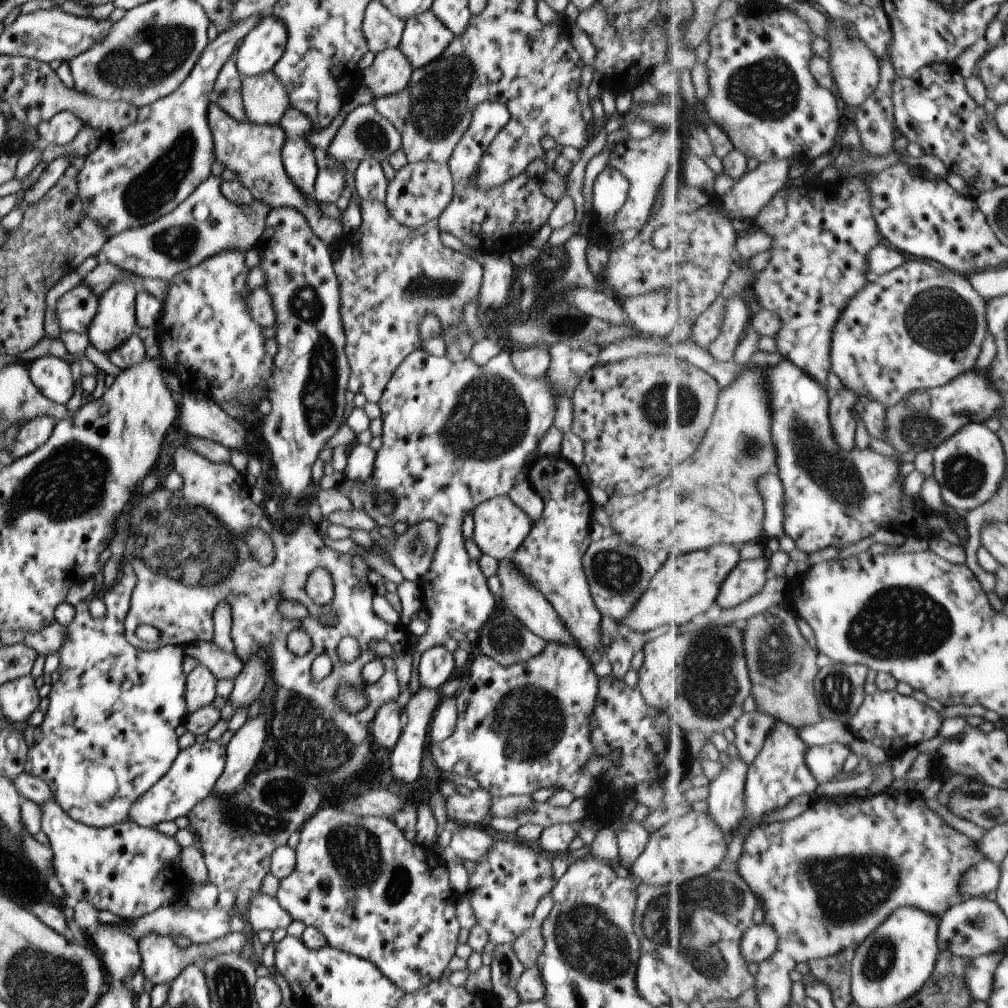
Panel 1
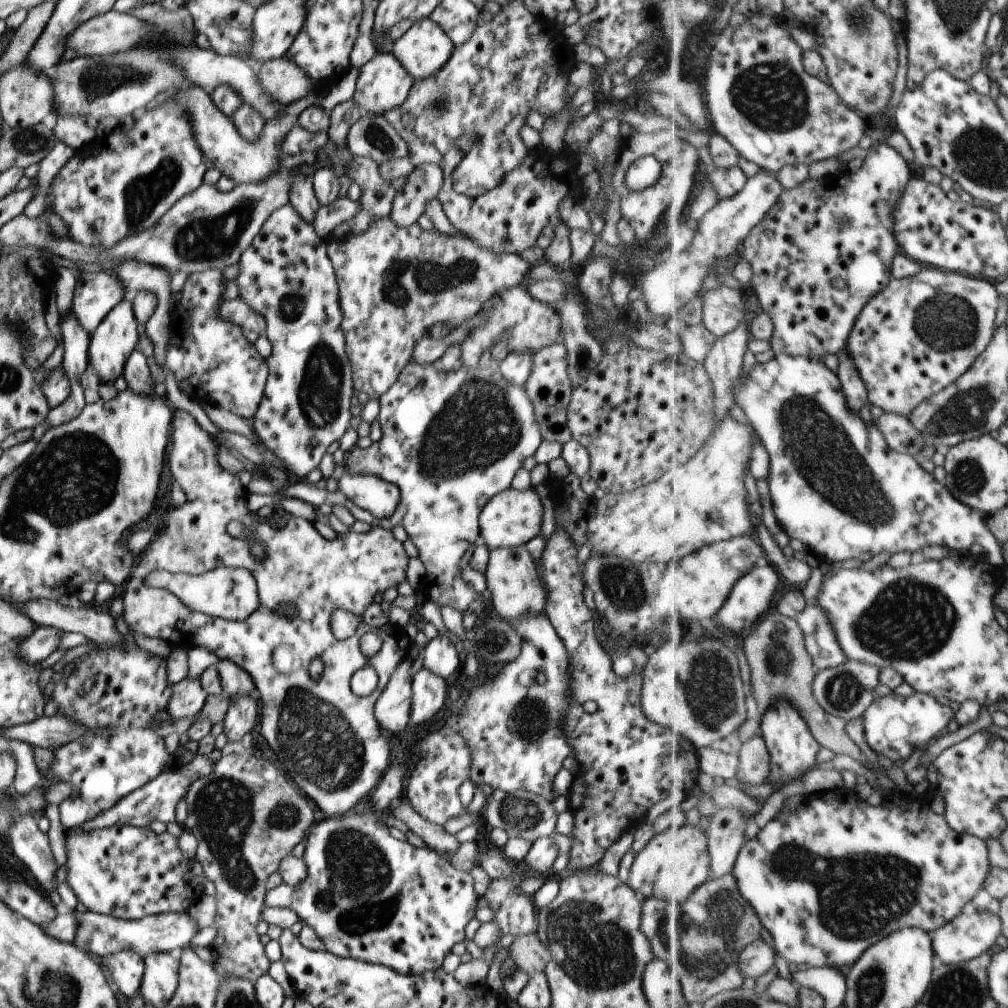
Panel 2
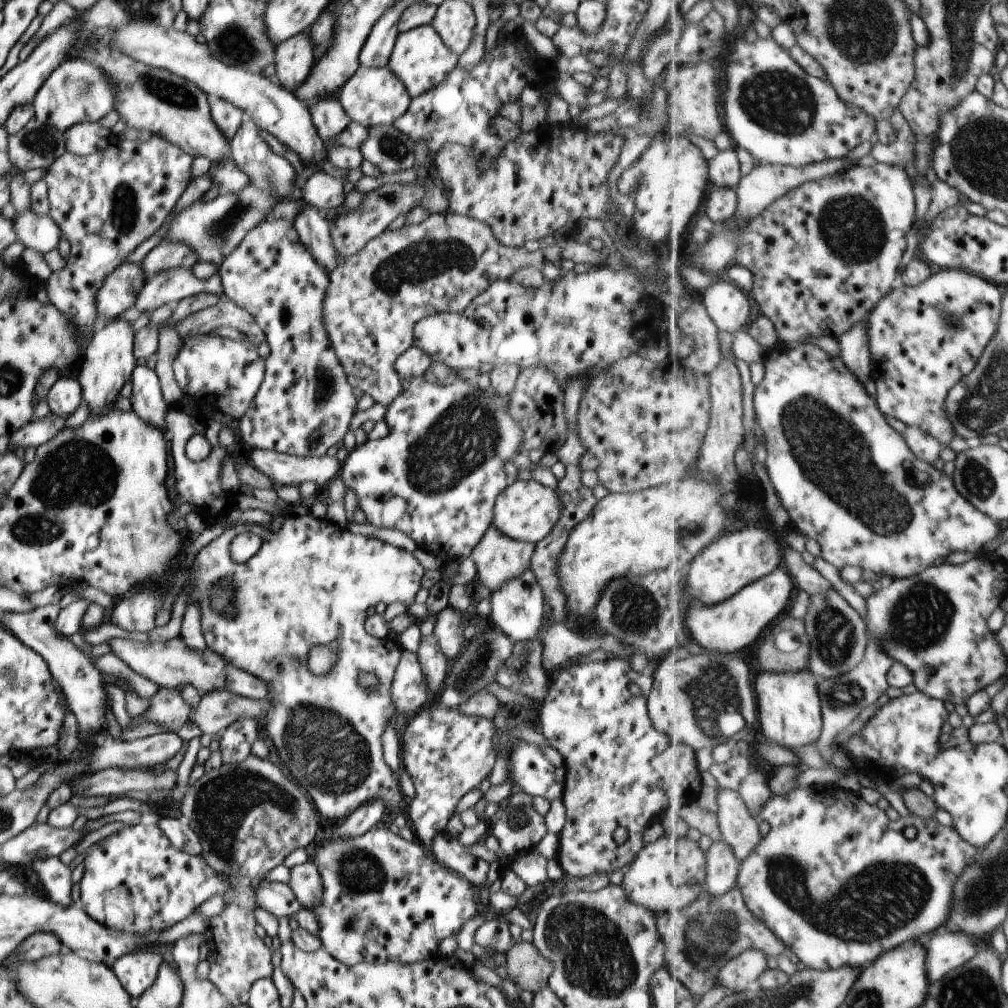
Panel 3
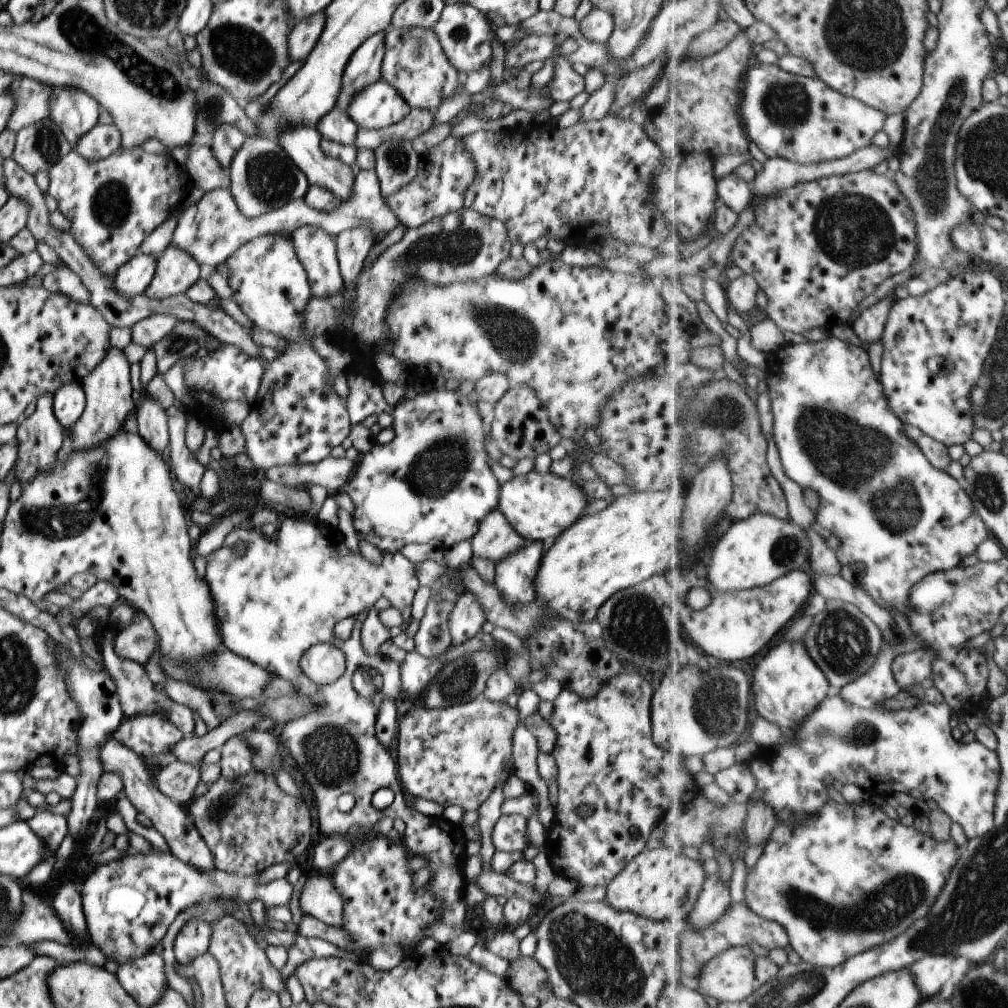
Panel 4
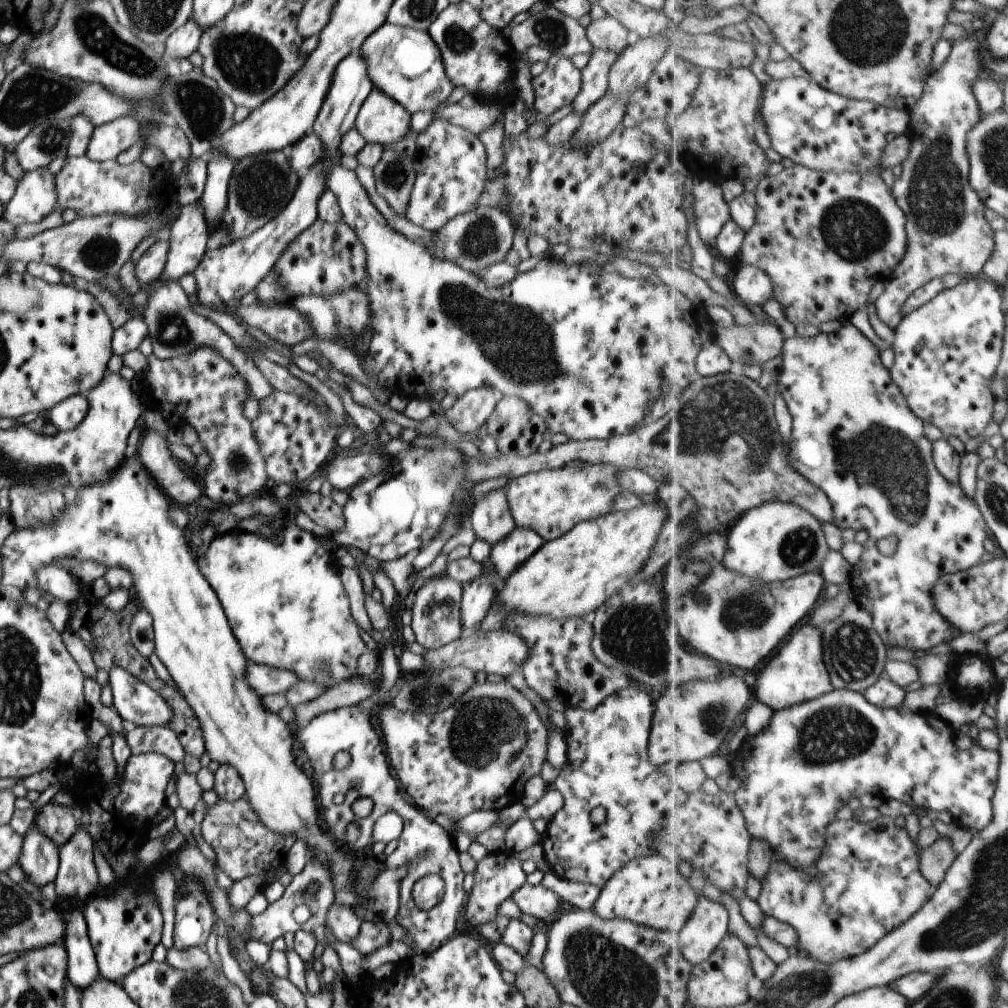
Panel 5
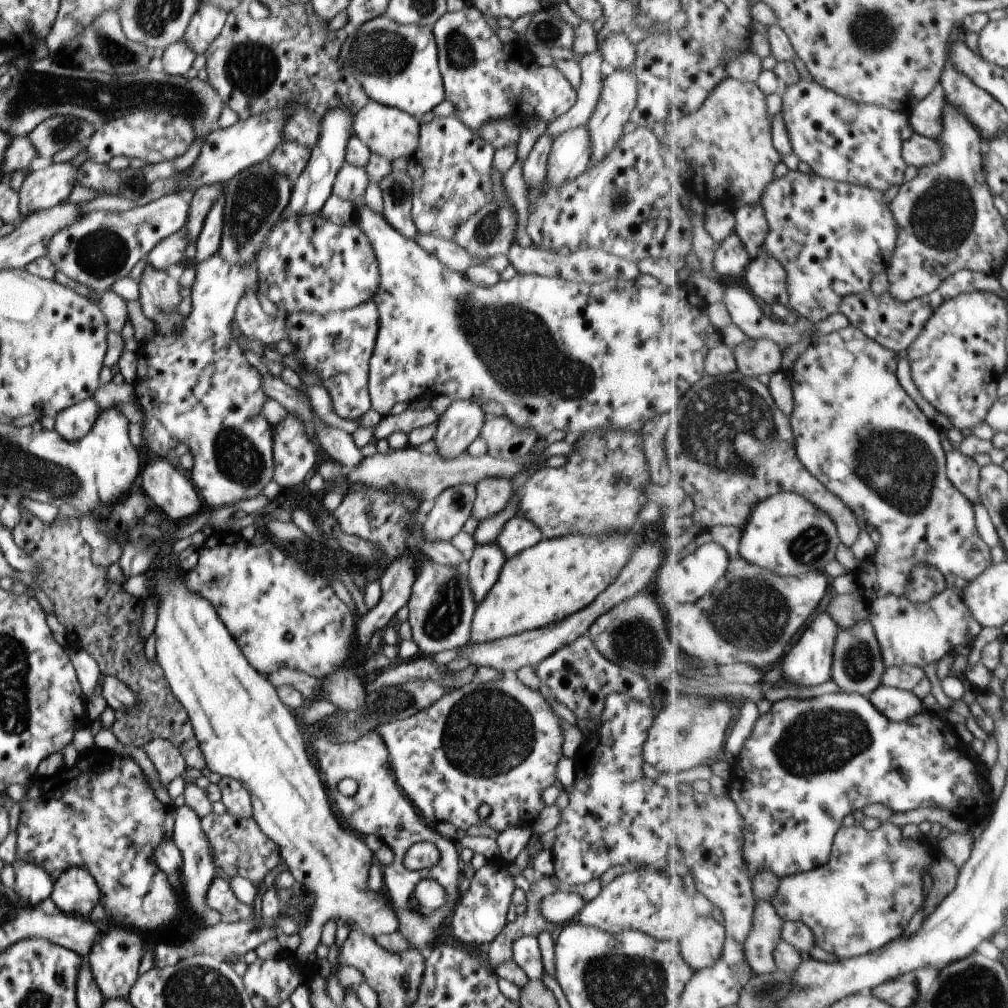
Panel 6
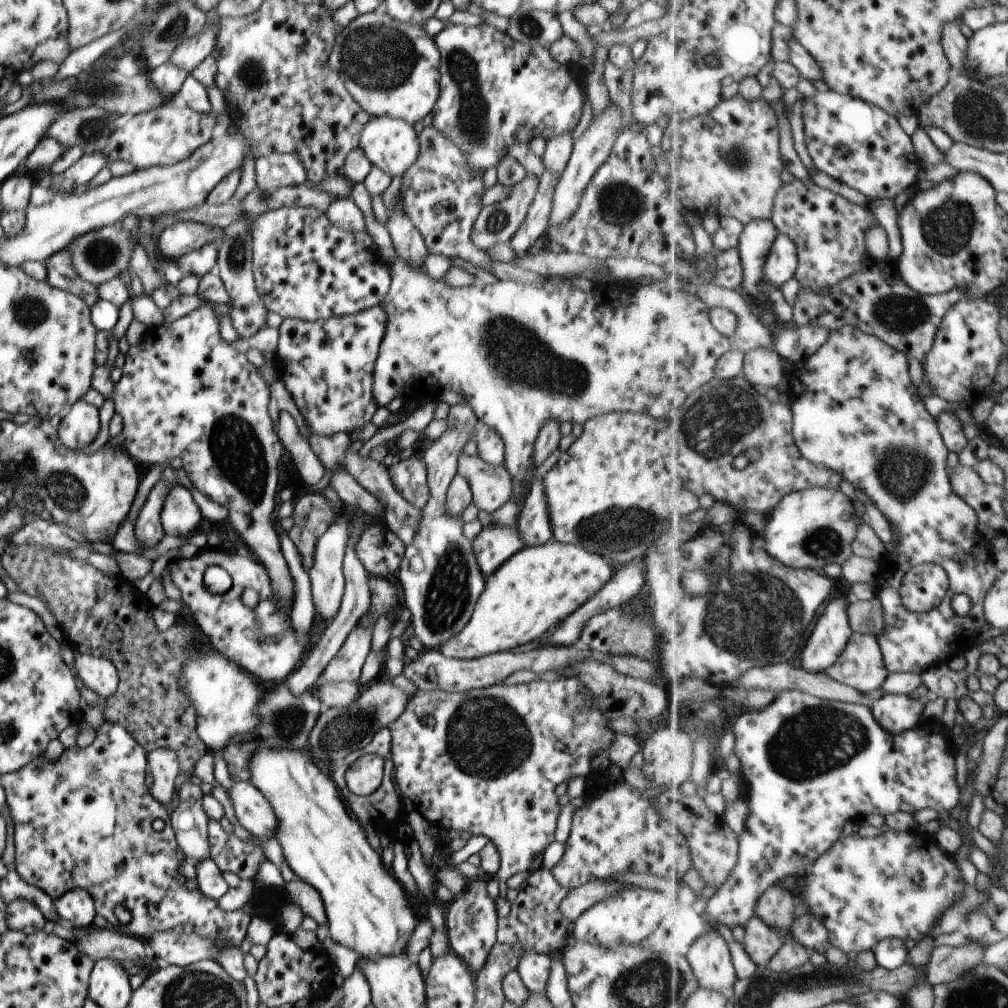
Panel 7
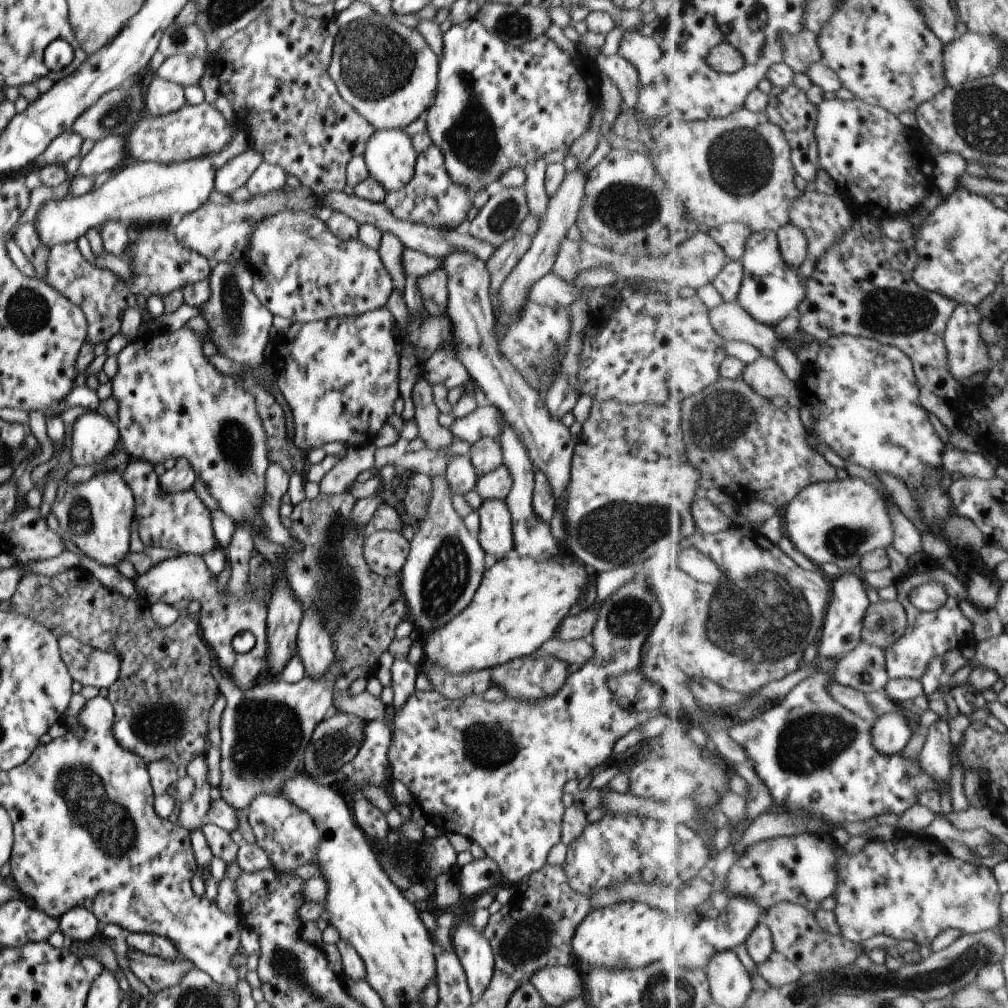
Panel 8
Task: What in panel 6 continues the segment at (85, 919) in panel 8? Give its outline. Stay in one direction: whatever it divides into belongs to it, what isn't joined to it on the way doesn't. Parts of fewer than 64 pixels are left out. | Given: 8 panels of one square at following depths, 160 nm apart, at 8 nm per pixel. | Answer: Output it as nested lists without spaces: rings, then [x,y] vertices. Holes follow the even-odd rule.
[[[79,867],[68,868],[52,884],[51,902],[66,915],[87,916],[98,903],[99,889],[93,877]]]

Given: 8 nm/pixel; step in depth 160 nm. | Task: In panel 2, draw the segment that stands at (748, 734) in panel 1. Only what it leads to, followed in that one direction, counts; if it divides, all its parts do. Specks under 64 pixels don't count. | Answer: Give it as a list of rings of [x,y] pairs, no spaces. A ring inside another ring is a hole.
[[[753,736],[743,743],[739,756],[740,764],[736,778],[747,786],[766,784],[771,774],[771,756],[762,736]]]

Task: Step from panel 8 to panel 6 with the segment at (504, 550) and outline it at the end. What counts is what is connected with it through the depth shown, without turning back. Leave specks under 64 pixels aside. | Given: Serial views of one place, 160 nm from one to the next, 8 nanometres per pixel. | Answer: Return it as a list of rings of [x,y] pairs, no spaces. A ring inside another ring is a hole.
[[[495,541],[474,545],[464,568],[476,606],[497,580],[506,559]]]

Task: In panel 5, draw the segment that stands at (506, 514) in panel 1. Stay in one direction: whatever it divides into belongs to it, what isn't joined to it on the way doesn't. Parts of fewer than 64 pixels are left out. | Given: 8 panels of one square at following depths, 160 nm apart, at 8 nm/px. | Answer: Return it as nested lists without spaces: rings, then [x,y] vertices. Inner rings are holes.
[[[583,463],[581,468],[565,465],[556,469],[541,469],[509,480],[505,488],[506,501],[517,527],[530,528],[543,541],[550,541],[565,534],[577,523],[602,517],[611,511],[613,501],[623,490],[616,481],[618,470],[610,464]]]

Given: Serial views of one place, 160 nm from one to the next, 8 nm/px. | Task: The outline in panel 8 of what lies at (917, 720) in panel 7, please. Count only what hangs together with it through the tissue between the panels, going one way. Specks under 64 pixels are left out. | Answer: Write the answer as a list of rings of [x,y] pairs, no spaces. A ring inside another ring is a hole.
[[[900,711],[881,717],[873,726],[873,740],[876,749],[884,755],[899,754],[913,738],[908,717]]]

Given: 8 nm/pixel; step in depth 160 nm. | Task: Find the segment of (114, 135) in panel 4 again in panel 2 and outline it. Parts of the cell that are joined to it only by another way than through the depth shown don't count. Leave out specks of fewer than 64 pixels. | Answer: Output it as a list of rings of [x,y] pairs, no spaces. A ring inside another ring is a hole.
[[[57,116],[51,134],[56,141],[63,142],[74,150],[83,148],[96,140],[93,128],[79,116]]]

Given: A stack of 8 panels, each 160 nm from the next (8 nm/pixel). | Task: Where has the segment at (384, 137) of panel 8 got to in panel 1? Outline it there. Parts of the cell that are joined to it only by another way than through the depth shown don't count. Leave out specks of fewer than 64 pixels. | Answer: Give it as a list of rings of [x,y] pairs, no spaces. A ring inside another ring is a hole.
[[[397,47],[385,49],[375,53],[372,64],[361,70],[360,86],[371,92],[373,100],[387,97],[409,84],[412,69]]]

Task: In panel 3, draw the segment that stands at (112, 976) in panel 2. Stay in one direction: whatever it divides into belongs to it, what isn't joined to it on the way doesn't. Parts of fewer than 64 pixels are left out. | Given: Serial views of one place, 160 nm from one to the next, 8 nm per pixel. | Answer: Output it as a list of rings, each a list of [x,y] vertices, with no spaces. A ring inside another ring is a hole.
[[[135,951],[120,956],[109,967],[130,998],[138,998],[153,984],[161,957],[159,953]]]

